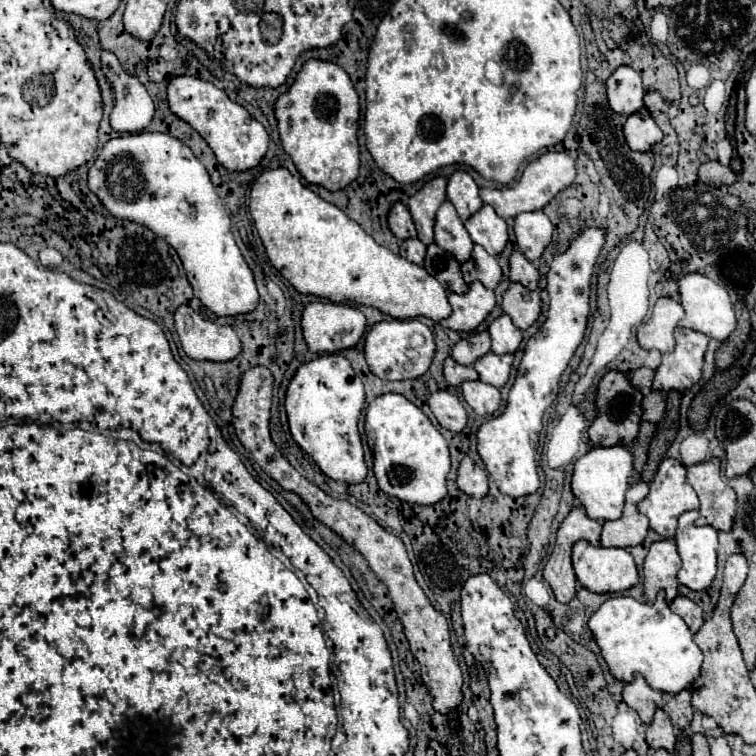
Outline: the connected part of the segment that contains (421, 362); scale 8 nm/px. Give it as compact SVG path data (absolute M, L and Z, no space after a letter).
M384 320L372 326L372 330L366 334L364 352L372 374L382 380L406 380L418 378L430 368L436 344L432 330L418 320Z

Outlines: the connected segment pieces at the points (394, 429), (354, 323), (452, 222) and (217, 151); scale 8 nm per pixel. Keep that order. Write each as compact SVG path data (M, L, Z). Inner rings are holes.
M382 394L374 398L366 408L366 436L374 452L374 474L382 492L418 506L436 504L448 494L448 444L430 418L406 396Z
M314 302L308 304L302 312L302 332L310 352L340 352L346 348L354 348L366 330L364 314L348 304L334 302Z
M444 202L436 214L436 244L450 252L460 264L470 260L470 254L472 254L472 238L468 236L466 228L464 228L464 222L458 218L452 202Z
M176 76L168 84L168 104L178 118L188 122L208 142L216 160L230 172L252 170L264 158L268 150L268 134L264 126L254 120L240 104L232 102L226 92L216 88L214 84L194 76Z

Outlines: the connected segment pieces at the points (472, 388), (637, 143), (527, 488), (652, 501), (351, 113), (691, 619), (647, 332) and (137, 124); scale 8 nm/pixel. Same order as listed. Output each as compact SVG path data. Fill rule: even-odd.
M474 380L474 382L464 382L462 384L462 396L464 400L468 402L468 406L480 414L480 416L490 416L494 414L498 408L500 408L500 390L490 386L490 384L484 384L480 380Z
M640 110L632 114L624 124L624 136L632 150L648 152L654 144L662 140L662 130L656 126L648 110Z
M586 228L564 254L554 256L550 270L546 274L548 280L546 290L550 296L548 318L526 344L522 362L518 366L516 382L510 388L504 412L488 420L478 430L478 454L484 460L488 474L494 478L502 494L520 498L534 494L540 488L536 452L538 452L538 432L542 430L542 416L544 410L554 402L560 386L560 376L586 334L586 322L590 312L588 308L590 280L602 244L604 244L604 230Z
M674 458L662 460L654 480L650 482L650 494L638 504L638 510L644 516L648 516L650 528L658 532L662 538L672 538L676 534L676 522L682 512L698 510L698 496L694 488L686 482L686 466L680 460L674 460Z
M308 60L290 90L278 98L276 120L284 150L308 184L318 184L336 192L356 180L360 170L360 104L348 74L340 66Z
M678 596L678 598L670 604L670 608L672 608L674 614L678 614L678 616L688 624L688 628L692 630L692 634L700 630L702 622L704 622L704 612L702 612L702 608L700 608L698 604L694 604L690 598Z
M658 298L656 300L656 306L652 310L650 320L638 326L638 342L640 342L640 346L646 348L646 350L656 348L662 354L664 352L672 352L674 350L674 330L676 330L678 322L682 318L684 318L684 308L680 306L680 302L676 302L674 298Z
M102 54L102 72L110 80L115 105L110 114L110 126L116 132L140 132L152 116L154 104L138 78L128 76L114 54Z

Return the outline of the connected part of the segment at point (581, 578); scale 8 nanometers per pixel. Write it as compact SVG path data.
M580 540L572 550L572 564L578 582L590 592L624 592L638 582L638 568L632 554L624 548L590 546L588 540Z

